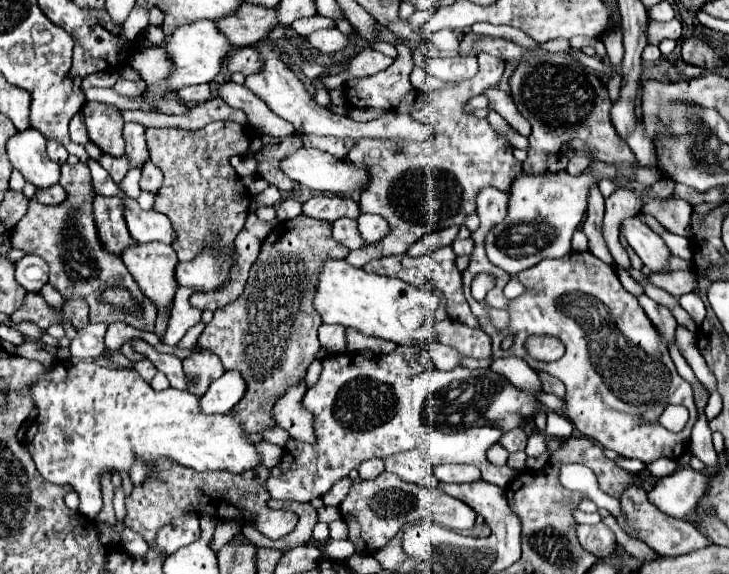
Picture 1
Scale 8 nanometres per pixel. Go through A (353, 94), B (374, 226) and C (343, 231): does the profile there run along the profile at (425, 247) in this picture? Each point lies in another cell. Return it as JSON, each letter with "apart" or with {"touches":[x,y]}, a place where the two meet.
{"A":"apart","B":"apart","C":"apart"}

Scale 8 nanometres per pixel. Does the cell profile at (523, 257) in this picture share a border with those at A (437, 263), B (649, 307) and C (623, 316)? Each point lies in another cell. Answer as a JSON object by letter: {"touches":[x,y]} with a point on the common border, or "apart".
{"A":"apart","B":"apart","C":{"touches":[487,235]}}

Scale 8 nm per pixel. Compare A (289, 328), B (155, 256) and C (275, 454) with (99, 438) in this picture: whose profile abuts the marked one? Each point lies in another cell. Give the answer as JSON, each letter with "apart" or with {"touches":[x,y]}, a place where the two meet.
{"A":{"touches":[240,421]},"B":"apart","C":{"touches":[260,453]}}

